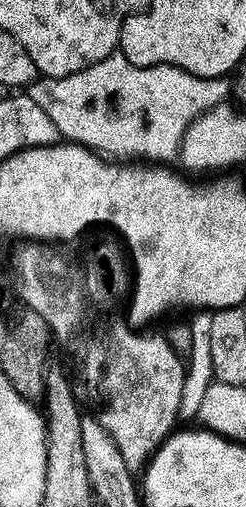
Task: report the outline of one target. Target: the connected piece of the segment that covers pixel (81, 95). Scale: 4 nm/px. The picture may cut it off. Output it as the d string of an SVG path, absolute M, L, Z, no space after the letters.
M115 51L106 58L97 61L94 65L88 66L84 70L80 70L78 73L67 75L60 78L49 78L48 76L41 76L37 81L27 86L26 94L29 95L32 101L50 119L54 122L57 132L67 141L76 143L79 146L89 147L92 150L102 154L103 156L112 159L123 159L122 157L130 157L132 161L150 161L146 159L172 159L180 151L180 142L184 139L184 134L188 131L188 126L192 122L194 124L201 118L203 113L211 110L212 107L216 107L223 104L230 95L230 83L227 78L221 77L219 79L203 79L197 75L192 75L188 71L184 71L180 67L171 67L168 63L159 63L153 67L139 67L134 65L123 52Z

